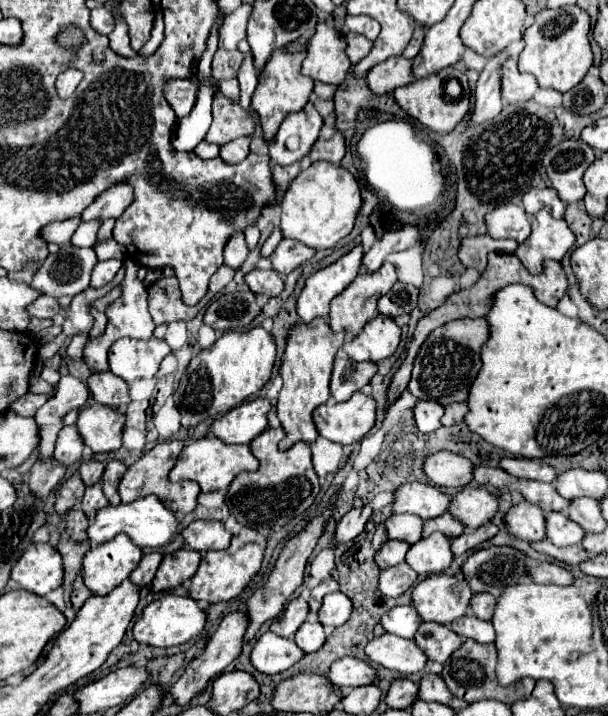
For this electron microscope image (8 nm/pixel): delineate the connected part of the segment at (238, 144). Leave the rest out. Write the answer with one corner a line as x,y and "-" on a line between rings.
236,138
224,146
220,146
220,158
226,164
242,162
250,152
250,138

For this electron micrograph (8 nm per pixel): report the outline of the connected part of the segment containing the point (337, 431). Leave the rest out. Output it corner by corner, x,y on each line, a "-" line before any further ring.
354,392
346,402
328,402
318,406
312,416
320,436
338,444
354,444
374,426
376,402
372,396

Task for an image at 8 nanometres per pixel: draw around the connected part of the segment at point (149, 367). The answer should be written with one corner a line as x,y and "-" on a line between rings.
120,338
108,350
108,364
116,376
124,378
126,382
134,382
138,378
152,378
168,354
170,346
158,338

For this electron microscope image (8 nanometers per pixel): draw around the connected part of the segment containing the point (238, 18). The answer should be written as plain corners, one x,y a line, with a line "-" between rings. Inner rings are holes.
244,4
224,18
224,24
220,28
220,46
224,44
226,50
236,50
238,42
246,38
246,24
250,12
252,12
252,4

